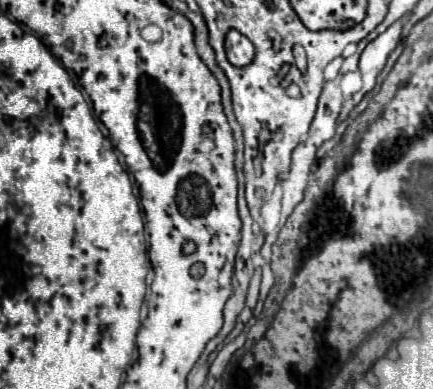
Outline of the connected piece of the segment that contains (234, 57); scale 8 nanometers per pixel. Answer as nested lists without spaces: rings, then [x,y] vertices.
[[[230,30],[226,36],[226,54],[234,66],[246,66],[254,58],[254,46],[246,36],[236,30]]]

